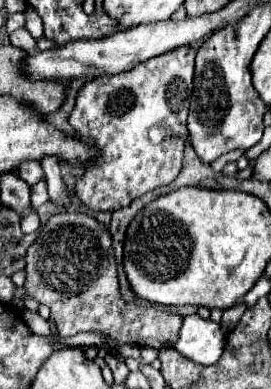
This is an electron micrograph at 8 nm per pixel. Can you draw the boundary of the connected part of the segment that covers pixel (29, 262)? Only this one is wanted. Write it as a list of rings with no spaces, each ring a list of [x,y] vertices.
[[[56,214],[52,216],[42,232],[38,232],[36,242],[26,252],[26,298],[34,298],[38,304],[46,304],[50,308],[50,320],[56,324],[60,336],[74,336],[78,332],[102,332],[114,338],[118,344],[146,346],[154,350],[170,348],[174,338],[178,338],[178,330],[182,326],[182,316],[158,306],[134,306],[126,302],[120,292],[118,282],[118,264],[114,258],[112,234],[100,224],[96,218],[88,214]]]

